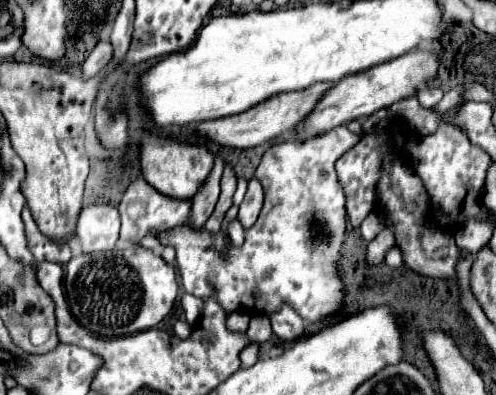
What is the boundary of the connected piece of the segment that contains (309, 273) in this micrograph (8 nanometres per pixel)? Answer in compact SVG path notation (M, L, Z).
M335 127L333 131L303 141L279 143L273 145L261 159L257 167L257 179L265 189L265 203L259 213L259 219L249 231L245 231L243 247L235 247L229 237L219 233L209 233L207 229L191 231L189 227L173 227L169 231L159 233L159 241L163 245L171 245L177 251L177 271L181 277L181 285L185 293L195 297L215 297L219 305L231 311L245 311L253 315L269 315L269 311L277 311L277 307L291 305L305 321L317 323L329 315L335 315L343 309L343 279L341 279L341 255L345 243L345 191L337 181L335 161L345 155L359 141L345 127Z

